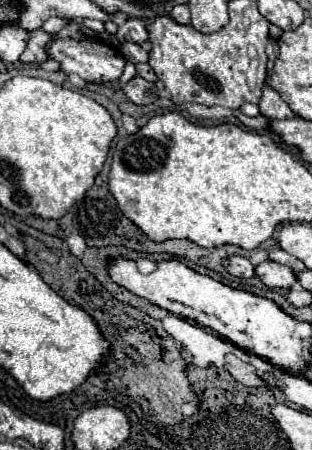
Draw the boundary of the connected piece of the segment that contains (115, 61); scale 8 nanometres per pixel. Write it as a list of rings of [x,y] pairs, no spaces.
[[[51,35],[45,47],[49,59],[59,63],[59,71],[65,75],[77,73],[83,81],[107,83],[117,81],[123,73],[125,59],[115,47],[91,39],[71,39]]]

